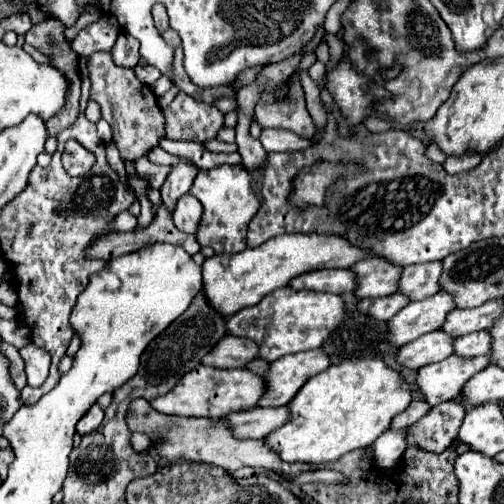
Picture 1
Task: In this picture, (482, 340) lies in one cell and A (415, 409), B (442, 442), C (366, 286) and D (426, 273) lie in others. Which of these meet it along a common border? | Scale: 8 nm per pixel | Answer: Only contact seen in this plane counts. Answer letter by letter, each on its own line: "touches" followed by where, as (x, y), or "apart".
A: apart
B: apart
C: apart
D: apart

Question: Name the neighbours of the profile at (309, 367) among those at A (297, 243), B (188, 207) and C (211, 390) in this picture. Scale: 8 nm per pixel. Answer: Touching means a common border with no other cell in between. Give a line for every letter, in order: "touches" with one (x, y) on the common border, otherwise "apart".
A: apart
B: apart
C: touches (265, 390)

